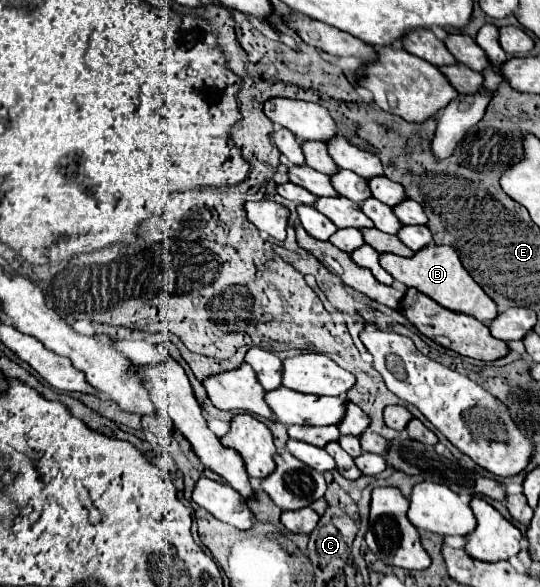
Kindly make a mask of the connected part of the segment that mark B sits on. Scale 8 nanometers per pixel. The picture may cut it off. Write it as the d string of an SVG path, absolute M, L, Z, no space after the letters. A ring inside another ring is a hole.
M429 245L427 249L421 249L419 253L415 253L415 257L399 257L393 253L383 253L379 259L381 259L383 269L391 273L395 281L403 283L405 287L415 287L417 291L425 293L427 297L431 297L445 309L471 315L483 323L491 323L497 317L497 305L465 271L465 267L459 261L457 251L451 247Z

